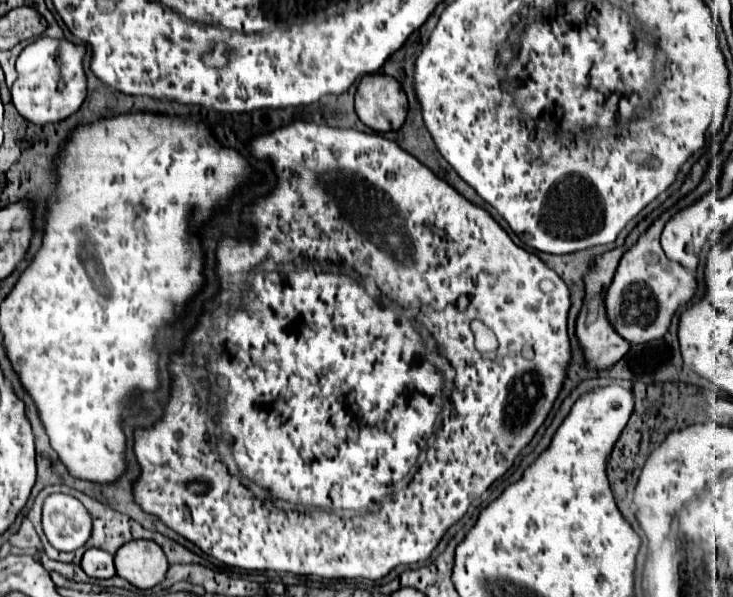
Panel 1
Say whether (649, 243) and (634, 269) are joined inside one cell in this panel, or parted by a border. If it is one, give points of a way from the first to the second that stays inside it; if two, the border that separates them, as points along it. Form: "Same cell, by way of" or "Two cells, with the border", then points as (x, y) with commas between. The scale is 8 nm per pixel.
Same cell, by way of (641, 256)

